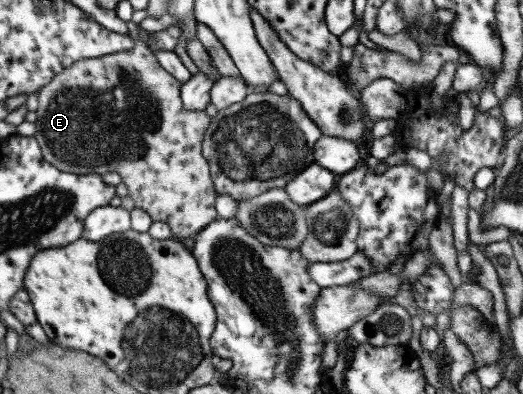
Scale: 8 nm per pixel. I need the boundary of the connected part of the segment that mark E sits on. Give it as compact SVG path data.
M137 43L137 47L133 46L131 49L115 54L80 59L66 67L61 73L54 75L51 82L40 89L37 95L39 98L39 108L36 111L37 120L34 122L37 132L34 137L38 141L45 161L57 167L57 170L77 175L87 175L88 173L103 175L105 172L117 172L122 177L122 182L128 187L128 195L133 198L135 207L147 212L152 222L167 223L174 239L195 237L201 230L205 230L209 223L219 217L215 210L217 191L214 189L207 159L201 153L201 143L203 143L205 131L209 128L212 118L207 115L206 110L185 111L180 95L181 87L182 84L159 64L152 49L145 47L143 43Z

